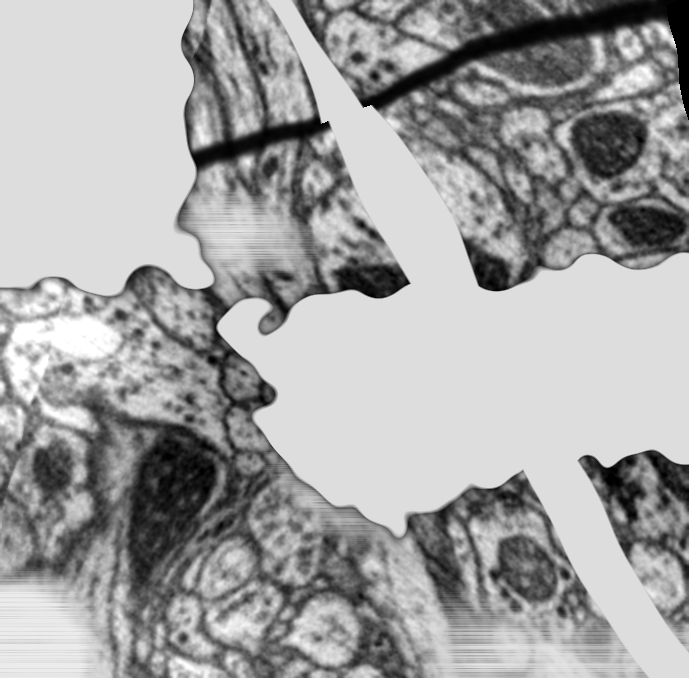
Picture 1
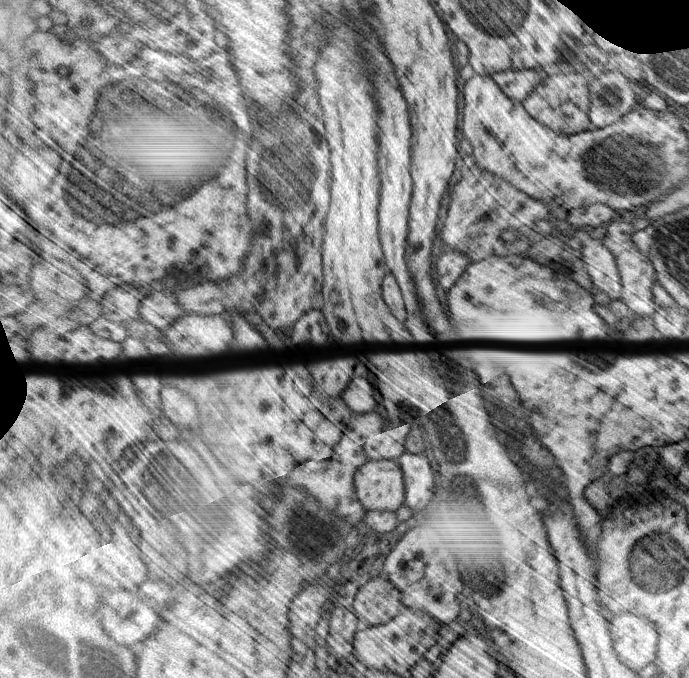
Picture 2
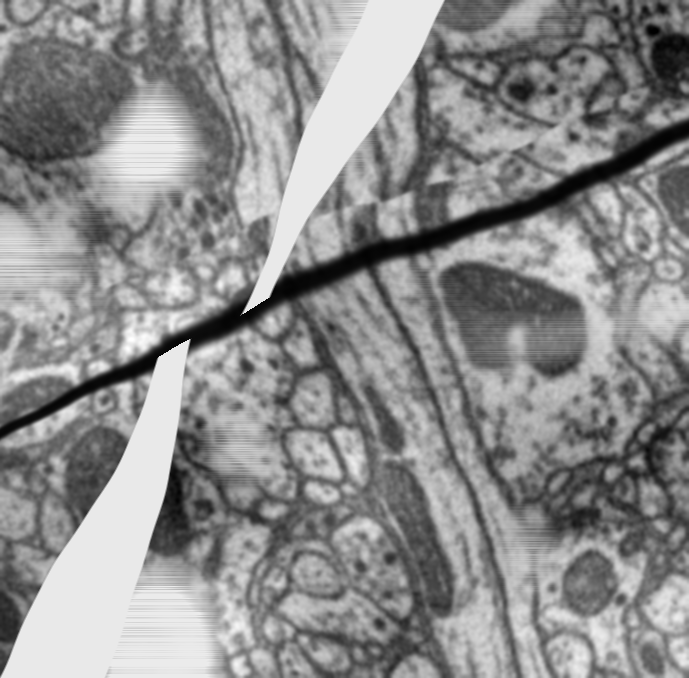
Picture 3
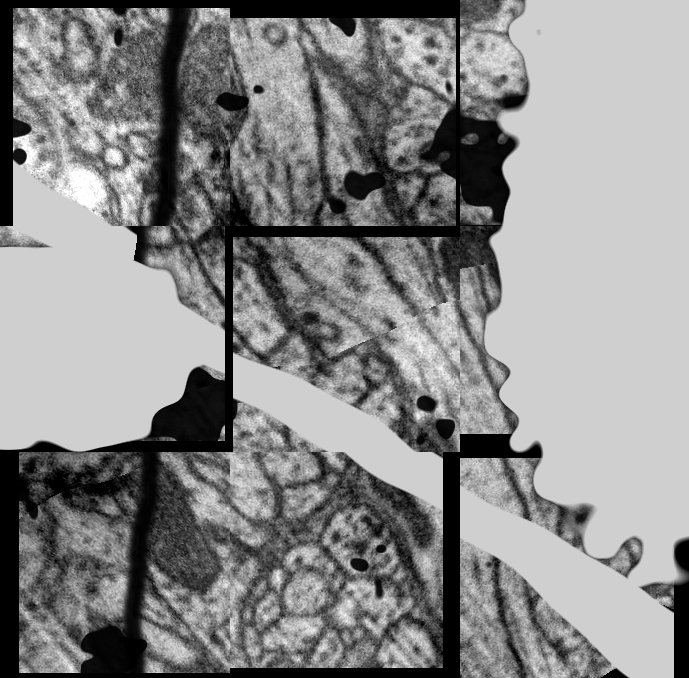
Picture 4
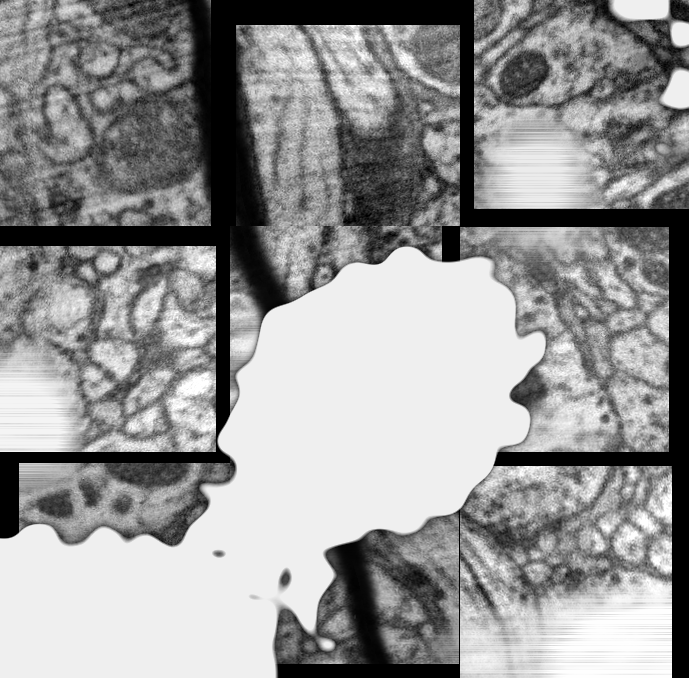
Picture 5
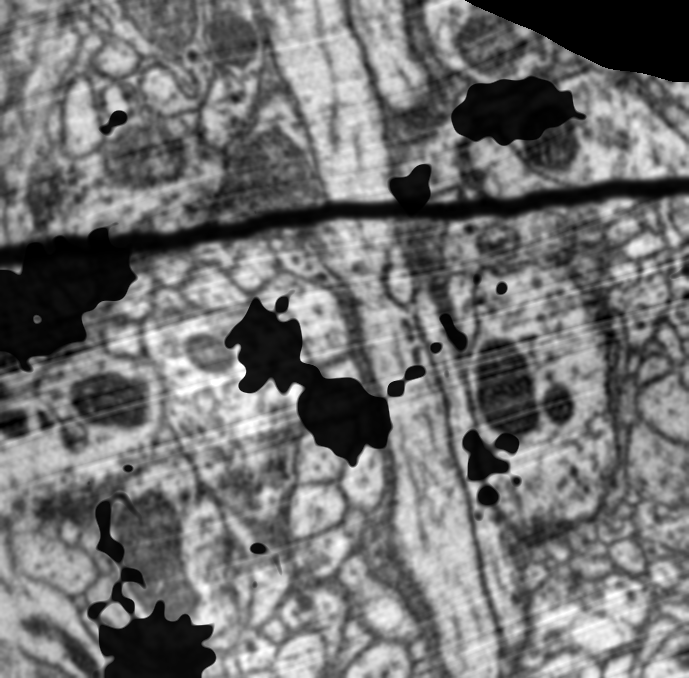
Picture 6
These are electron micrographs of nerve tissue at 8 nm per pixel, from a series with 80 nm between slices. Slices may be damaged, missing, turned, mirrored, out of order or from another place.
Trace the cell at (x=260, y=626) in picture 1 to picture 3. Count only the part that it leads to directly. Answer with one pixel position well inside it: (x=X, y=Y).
(x=361, y=618)

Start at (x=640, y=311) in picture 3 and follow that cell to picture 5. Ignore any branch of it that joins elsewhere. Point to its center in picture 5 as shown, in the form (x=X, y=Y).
(x=638, y=352)

